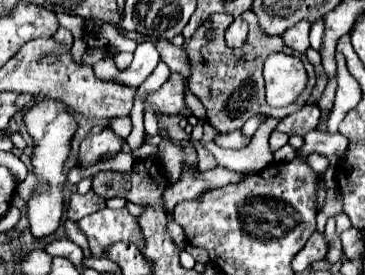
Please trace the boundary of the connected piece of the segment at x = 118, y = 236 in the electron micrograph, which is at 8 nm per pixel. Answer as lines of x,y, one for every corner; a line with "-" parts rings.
126,207
118,211
112,209
96,211
80,219
78,227
88,237
88,245
94,257
104,257
104,249
116,241
134,243
138,247
144,245
136,217
132,217

